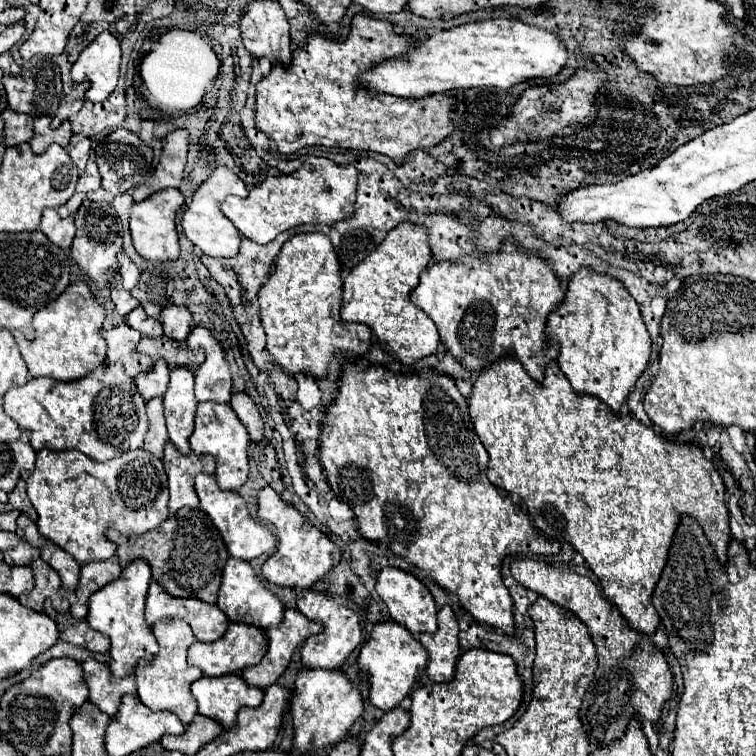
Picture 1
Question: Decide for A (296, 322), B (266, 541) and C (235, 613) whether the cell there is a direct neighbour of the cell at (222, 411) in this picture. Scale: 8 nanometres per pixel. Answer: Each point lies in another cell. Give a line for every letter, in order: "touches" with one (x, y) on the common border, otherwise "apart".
A: apart
B: touches (223, 488)
C: apart

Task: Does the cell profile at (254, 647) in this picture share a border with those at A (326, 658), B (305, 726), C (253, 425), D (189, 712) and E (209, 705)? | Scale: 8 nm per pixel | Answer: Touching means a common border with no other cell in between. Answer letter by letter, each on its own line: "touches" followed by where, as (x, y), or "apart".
A: apart
B: apart
C: apart
D: touches (190, 662)
E: touches (222, 675)

